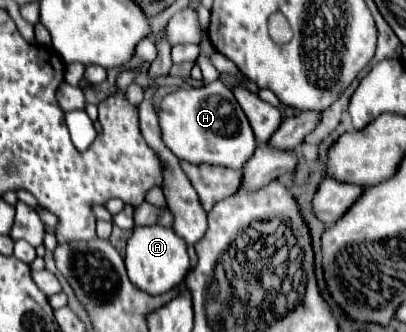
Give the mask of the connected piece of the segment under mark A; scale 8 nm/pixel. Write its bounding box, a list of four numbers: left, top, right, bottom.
[126,227,190,295]

